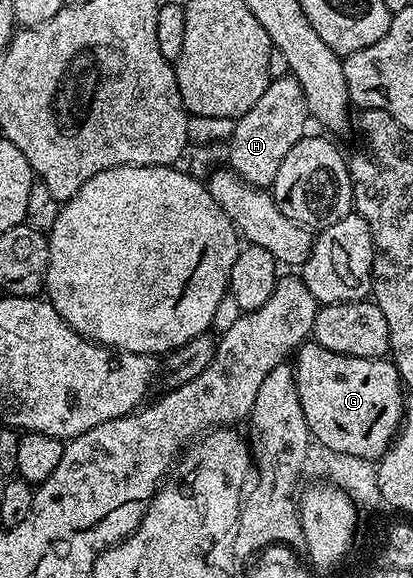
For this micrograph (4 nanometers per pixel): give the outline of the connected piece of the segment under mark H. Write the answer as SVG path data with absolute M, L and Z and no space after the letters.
M291 77L271 80L266 93L236 120L234 133L226 142L227 166L251 187L271 188L274 177L278 177L278 165L282 165L286 153L294 149L296 142L304 138L307 123L310 123L310 116L302 85Z

